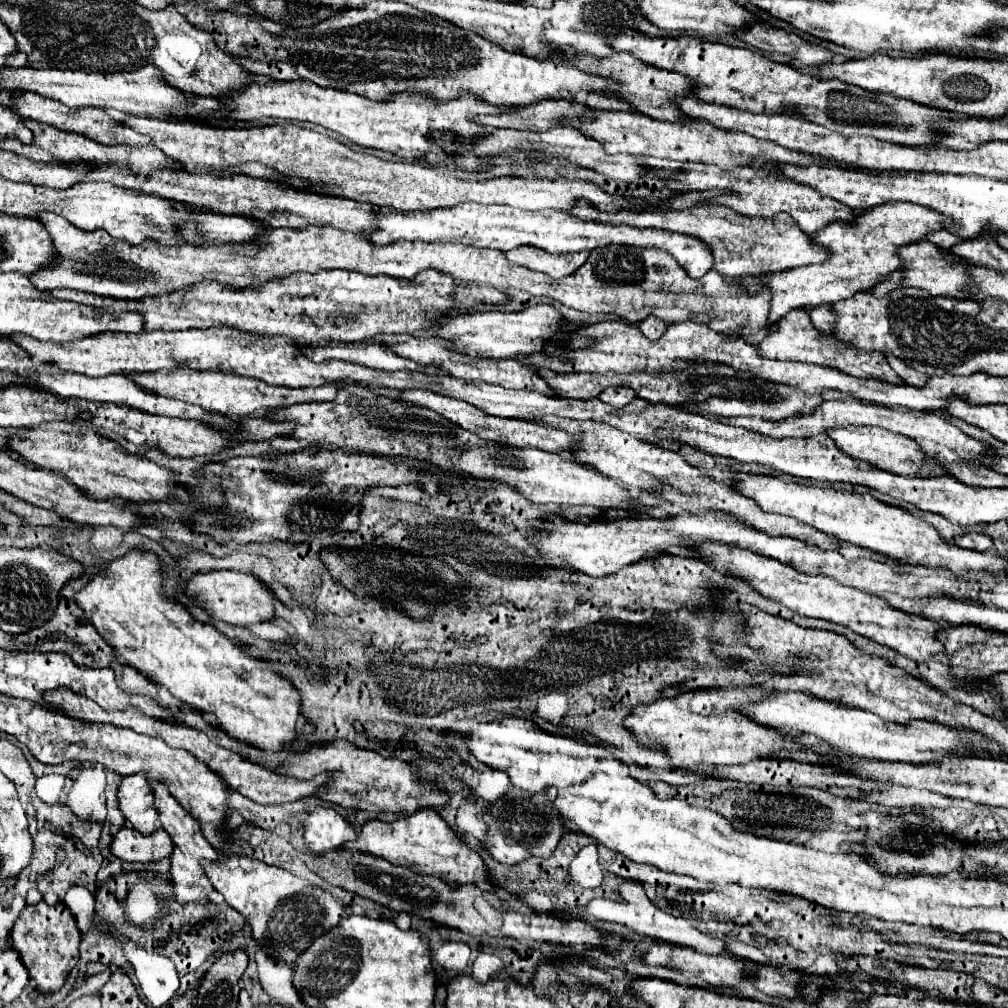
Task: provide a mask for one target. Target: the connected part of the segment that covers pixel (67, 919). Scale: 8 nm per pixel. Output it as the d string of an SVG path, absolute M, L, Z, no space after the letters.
M39 901L37 905L25 905L9 937L13 949L21 955L21 961L27 967L31 979L37 983L37 989L45 995L59 991L65 985L71 969L79 961L81 931L77 929L71 911L61 901L55 903L53 907L47 905L45 901Z

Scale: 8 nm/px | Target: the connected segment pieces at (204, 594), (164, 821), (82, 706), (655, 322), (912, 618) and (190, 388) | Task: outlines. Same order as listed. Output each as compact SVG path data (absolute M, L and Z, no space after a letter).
M211 571L211 573L197 573L187 581L187 593L197 597L199 603L203 603L205 611L225 623L231 625L255 625L255 623L267 623L277 619L275 615L275 593L257 577L239 573L239 571Z
M153 785L153 793L155 793L155 805L159 807L159 821L161 827L169 833L171 841L173 841L173 853L171 853L171 881L173 881L173 893L175 899L183 905L187 903L209 903L211 895L215 893L215 887L209 883L209 879L205 877L205 869L201 865L203 859L207 861L219 861L219 853L213 851L213 847L205 841L203 831L199 821L189 815L175 799L173 795L169 795L167 787Z
M59 687L57 691L49 691L43 695L43 699L45 699L45 703L65 711L69 717L77 717L77 719L85 719L85 721L107 721L109 723L107 711L103 711L97 703L93 703L91 699L71 691L67 687Z
M647 317L645 321L639 323L639 327L641 327L641 331L645 333L647 339L649 339L649 337L651 337L651 339L659 339L659 337L665 333L667 323L661 321L659 317Z
M703 543L703 545L697 545L695 549L717 571L747 579L761 595L765 595L777 603L783 603L785 607L797 611L799 615L817 617L817 619L845 625L845 627L853 629L855 633L865 635L881 645L887 645L917 663L925 663L931 657L945 655L945 647L937 639L937 633L939 633L939 629L943 629L943 625L933 619L925 619L925 617L913 615L913 613L903 613L899 609L889 607L879 597L871 597L853 587L845 587L825 575L815 575L815 577L805 575L805 573L797 571L795 567L789 567L777 559L753 553L753 551L745 551L741 547L729 547L727 543Z
M177 369L177 371L157 371L151 375L131 375L135 383L145 387L147 391L153 391L157 395L167 395L171 399L181 399L185 403L193 403L199 407L205 407L205 411L213 411L219 415L229 415L231 419L237 419L239 415L253 415L259 409L273 409L273 407L287 407L295 403L313 403L313 401L333 401L337 395L339 385L323 385L323 387L277 387L269 385L261 379L241 377L233 373L221 373L221 371L189 371L189 369Z

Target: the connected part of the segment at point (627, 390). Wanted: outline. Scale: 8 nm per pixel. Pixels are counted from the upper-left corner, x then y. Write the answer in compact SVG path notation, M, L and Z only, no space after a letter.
M617 387L617 389L605 389L599 399L611 407L625 407L627 403L631 403L635 399L635 391L631 387Z

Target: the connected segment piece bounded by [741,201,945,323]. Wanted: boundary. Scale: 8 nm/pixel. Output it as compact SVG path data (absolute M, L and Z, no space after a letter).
M885 203L881 207L873 207L861 215L851 225L831 223L821 229L817 235L811 235L815 243L821 243L831 249L831 259L823 265L807 265L789 269L783 273L775 273L771 277L745 277L741 283L749 289L749 293L757 293L761 283L771 289L771 311L769 321L777 323L791 309L801 307L817 307L825 303L835 303L841 299L849 299L859 291L867 291L887 279L893 271L899 271L903 261L897 255L897 249L923 241L925 235L943 231L945 215L933 211L929 207L921 207L915 203Z

